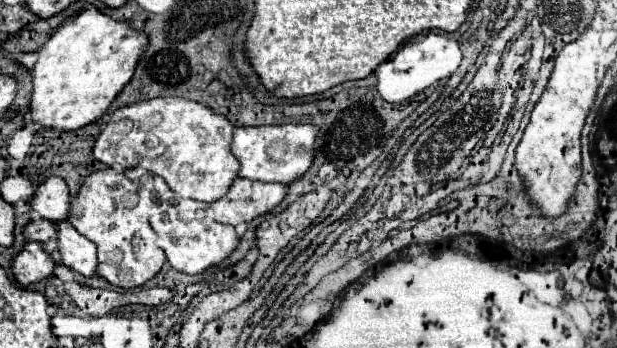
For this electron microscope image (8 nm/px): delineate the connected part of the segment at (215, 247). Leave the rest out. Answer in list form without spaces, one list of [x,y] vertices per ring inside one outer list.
[[[131,168],[125,170],[125,176],[139,182],[139,196],[149,200],[147,212],[153,230],[159,236],[159,246],[165,250],[171,266],[183,274],[201,274],[209,266],[215,266],[231,256],[231,252],[239,246],[239,236],[233,226],[219,224],[215,220],[207,220],[207,204],[195,202],[173,192],[167,182],[147,170]]]

